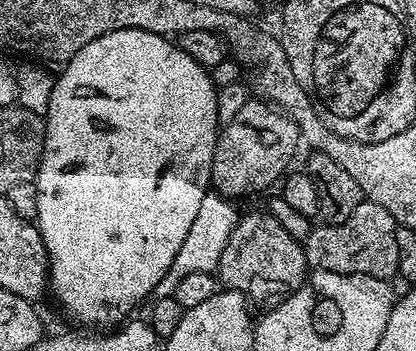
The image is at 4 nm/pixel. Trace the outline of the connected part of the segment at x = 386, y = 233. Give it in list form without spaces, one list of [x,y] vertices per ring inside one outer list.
[[[362,200],[343,224],[317,224],[304,235],[305,261],[318,272],[366,274],[372,278],[396,279],[399,274],[398,225],[387,208]]]

